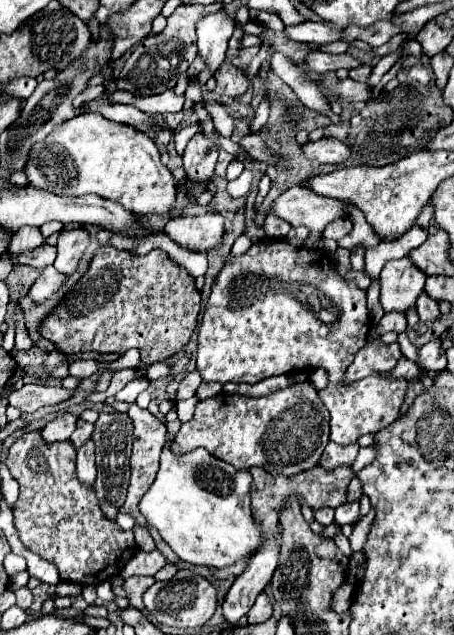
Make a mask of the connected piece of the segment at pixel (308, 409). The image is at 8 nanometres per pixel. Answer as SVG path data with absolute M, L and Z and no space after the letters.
M305 381L297 387L287 387L275 393L269 393L265 397L241 397L241 395L225 395L219 393L211 399L203 399L197 403L193 419L183 423L181 429L175 435L175 453L187 453L197 447L205 447L211 455L217 459L223 459L237 467L237 471L249 469L249 467L261 467L269 471L271 475L285 475L293 477L301 471L309 471L319 465L321 455L329 443L329 411L317 397L317 389L313 383Z

